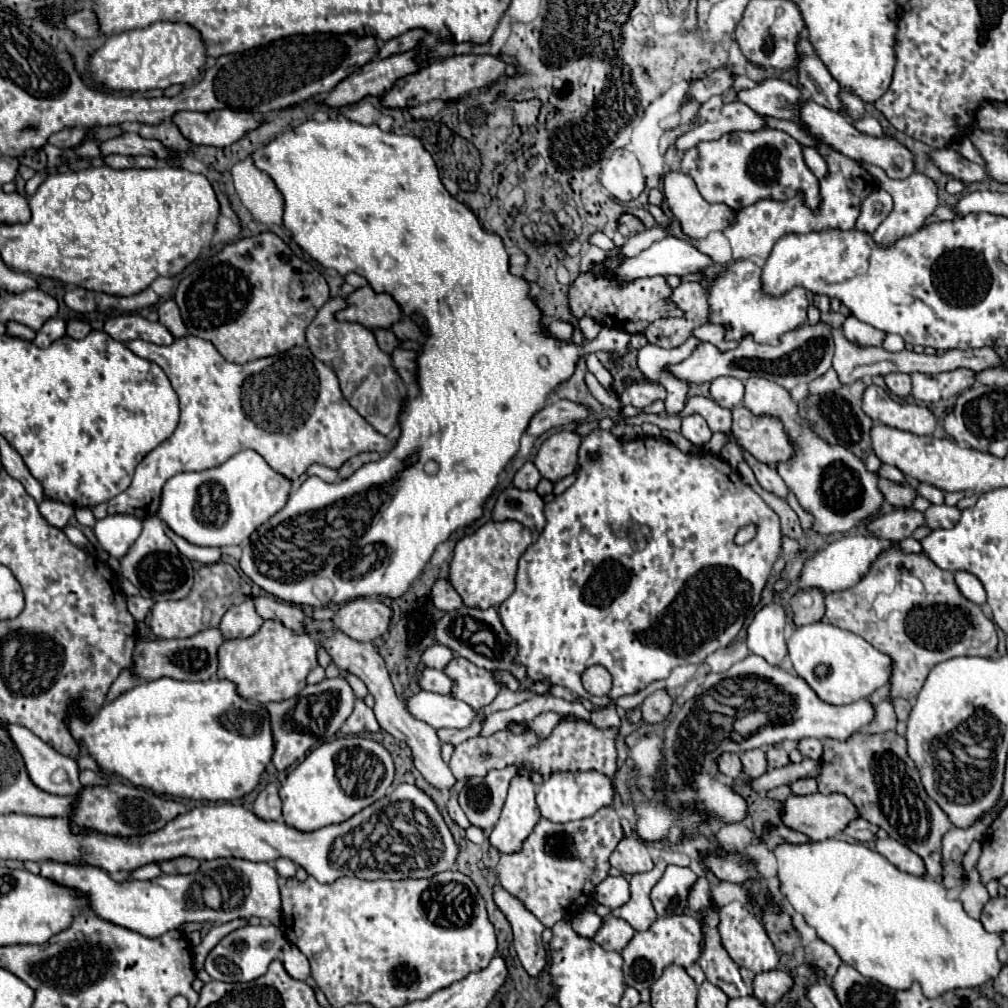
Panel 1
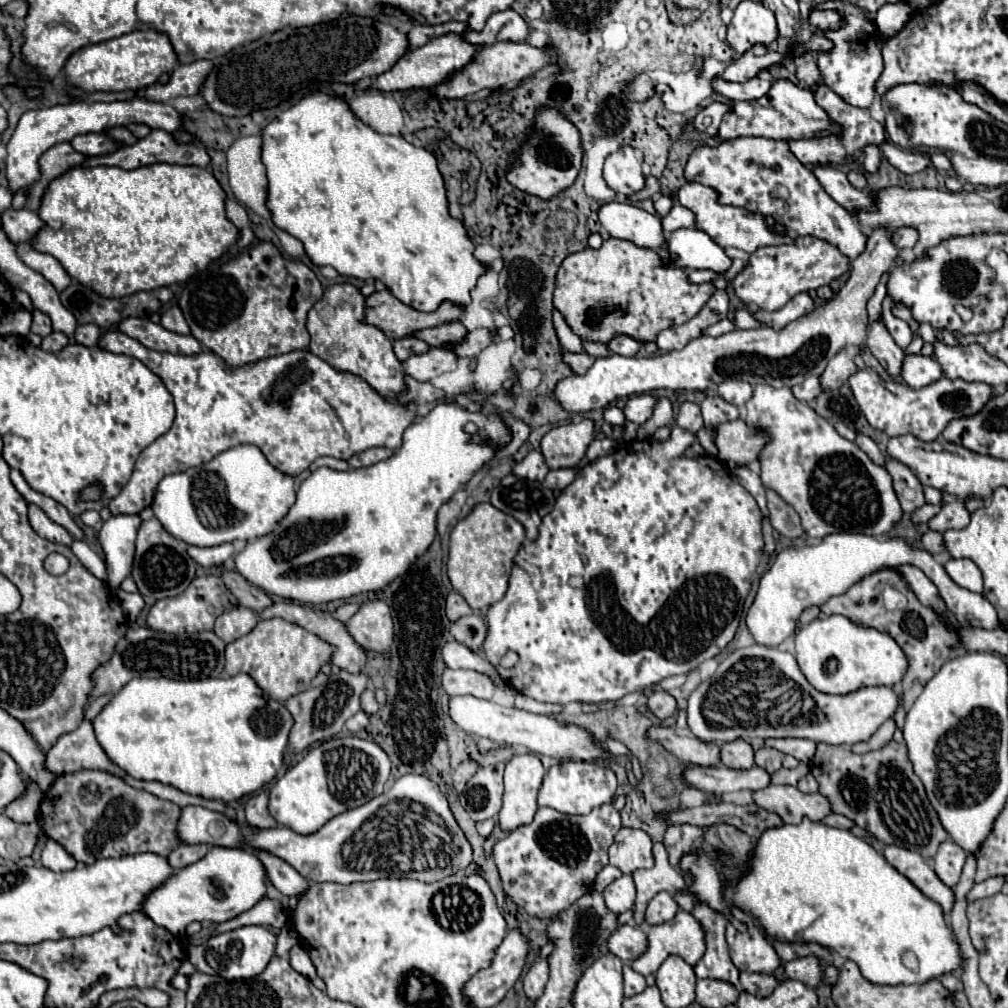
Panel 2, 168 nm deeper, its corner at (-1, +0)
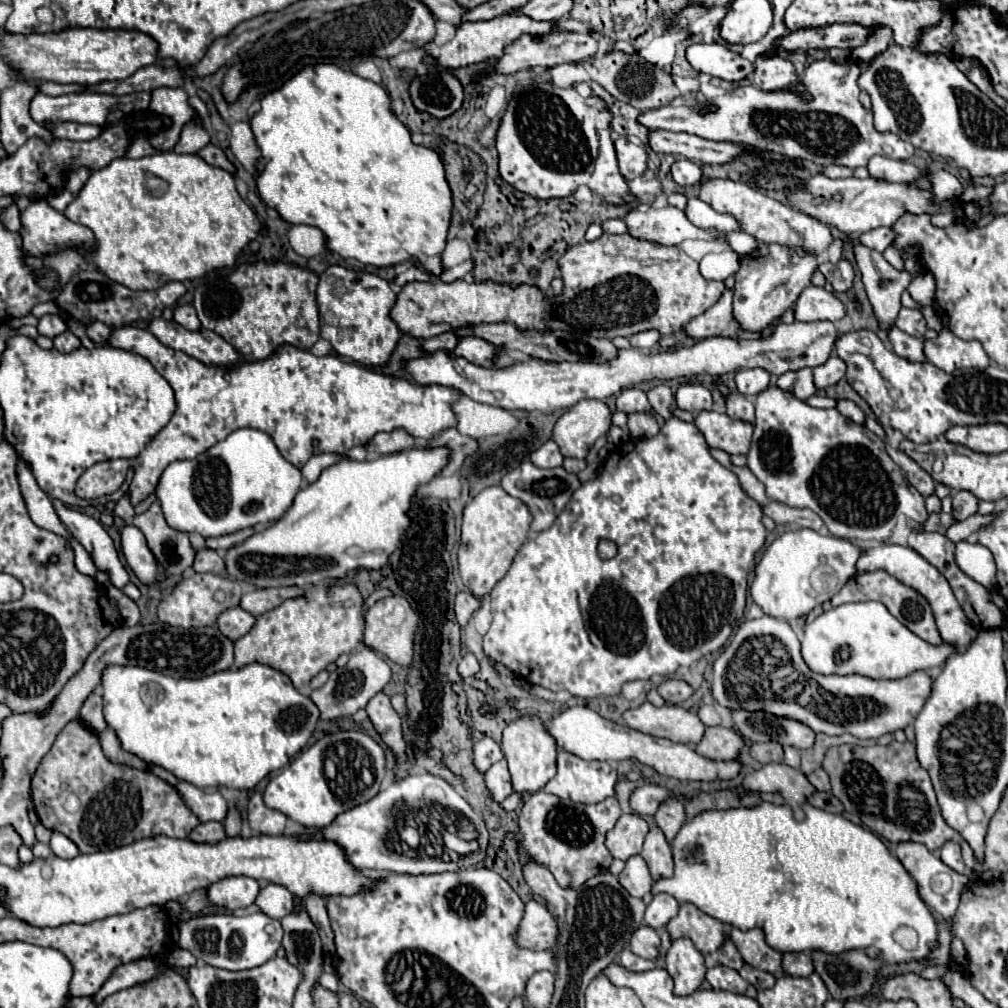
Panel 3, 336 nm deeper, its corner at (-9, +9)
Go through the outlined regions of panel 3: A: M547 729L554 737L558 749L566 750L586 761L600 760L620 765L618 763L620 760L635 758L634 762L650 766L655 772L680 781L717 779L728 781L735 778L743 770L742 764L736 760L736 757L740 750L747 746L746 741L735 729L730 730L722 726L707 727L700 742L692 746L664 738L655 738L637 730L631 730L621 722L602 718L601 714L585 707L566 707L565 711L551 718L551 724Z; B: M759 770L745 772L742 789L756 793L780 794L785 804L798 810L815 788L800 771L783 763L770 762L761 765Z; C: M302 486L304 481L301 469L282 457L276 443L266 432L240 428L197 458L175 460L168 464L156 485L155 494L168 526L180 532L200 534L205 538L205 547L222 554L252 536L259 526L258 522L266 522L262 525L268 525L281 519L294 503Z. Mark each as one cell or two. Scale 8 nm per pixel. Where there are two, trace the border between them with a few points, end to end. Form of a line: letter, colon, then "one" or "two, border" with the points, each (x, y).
A: two, border (692, 746), (696, 752), (708, 759), (735, 759)
B: one
C: two, border (256, 528), (254, 526), (243, 527), (231, 533), (205, 539)

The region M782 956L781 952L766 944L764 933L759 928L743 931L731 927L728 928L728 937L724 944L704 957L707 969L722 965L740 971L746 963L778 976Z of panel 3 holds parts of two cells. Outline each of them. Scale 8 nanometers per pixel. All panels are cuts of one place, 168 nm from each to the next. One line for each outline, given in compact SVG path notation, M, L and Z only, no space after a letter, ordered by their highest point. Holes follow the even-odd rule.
M731 927L728 928L728 937L732 939L746 964L775 976L780 974L783 955L766 944L762 930L753 928L743 931Z
M727 937L727 940L718 950L711 952L711 954L705 955L704 957L707 969L722 965L740 971L745 964L740 952L738 952L738 949L730 937Z

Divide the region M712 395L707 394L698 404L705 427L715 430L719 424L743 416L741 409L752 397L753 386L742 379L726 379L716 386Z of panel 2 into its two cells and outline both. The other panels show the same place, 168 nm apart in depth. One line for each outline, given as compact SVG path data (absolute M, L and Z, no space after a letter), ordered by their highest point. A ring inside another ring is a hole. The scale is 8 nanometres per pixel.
M726 379L726 381L716 386L715 393L722 397L724 401L742 409L753 395L753 386L746 381L742 381L742 379Z
M715 392L712 395L713 397L711 397L711 394L707 394L705 398L698 401L705 427L715 430L719 424L743 416L741 409L736 408L736 405L724 401Z

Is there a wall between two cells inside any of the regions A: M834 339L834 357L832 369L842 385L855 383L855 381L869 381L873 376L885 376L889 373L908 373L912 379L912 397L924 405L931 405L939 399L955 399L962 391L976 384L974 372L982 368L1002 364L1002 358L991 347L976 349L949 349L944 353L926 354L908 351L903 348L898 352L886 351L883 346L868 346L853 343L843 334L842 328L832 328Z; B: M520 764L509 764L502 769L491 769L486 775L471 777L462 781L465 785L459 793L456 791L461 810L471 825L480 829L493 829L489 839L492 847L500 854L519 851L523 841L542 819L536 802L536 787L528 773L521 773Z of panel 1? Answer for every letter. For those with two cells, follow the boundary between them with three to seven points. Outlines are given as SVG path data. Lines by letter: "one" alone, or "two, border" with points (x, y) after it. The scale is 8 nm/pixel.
A: two, border (973, 372), (965, 367), (957, 367), (953, 370), (938, 373), (913, 372), (910, 374)
B: two, border (520, 773), (514, 775), (509, 780), (501, 812), (492, 826), (493, 828)

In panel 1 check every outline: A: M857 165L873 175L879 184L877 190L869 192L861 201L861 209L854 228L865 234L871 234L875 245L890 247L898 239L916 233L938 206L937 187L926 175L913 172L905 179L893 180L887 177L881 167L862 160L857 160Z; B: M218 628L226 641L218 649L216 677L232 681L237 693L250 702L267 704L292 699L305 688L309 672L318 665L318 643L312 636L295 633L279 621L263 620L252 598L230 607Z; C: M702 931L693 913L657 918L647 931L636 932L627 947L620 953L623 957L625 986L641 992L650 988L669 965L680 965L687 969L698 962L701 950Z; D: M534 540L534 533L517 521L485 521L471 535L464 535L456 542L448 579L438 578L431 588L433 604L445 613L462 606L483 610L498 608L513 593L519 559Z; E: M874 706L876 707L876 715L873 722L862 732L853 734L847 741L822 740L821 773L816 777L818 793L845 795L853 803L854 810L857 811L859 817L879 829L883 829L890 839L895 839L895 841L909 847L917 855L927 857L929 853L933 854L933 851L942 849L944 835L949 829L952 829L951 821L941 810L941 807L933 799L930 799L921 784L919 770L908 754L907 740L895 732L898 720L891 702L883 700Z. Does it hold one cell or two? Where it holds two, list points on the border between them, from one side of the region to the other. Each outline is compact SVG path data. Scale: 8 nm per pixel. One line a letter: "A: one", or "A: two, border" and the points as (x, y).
A: two, border (879, 188), (882, 188), (892, 198), (893, 205), (887, 216), (871, 234)
B: two, border (264, 620), (253, 634), (226, 640)
C: one
D: two, border (448, 579), (456, 592), (464, 605)
E: two, border (894, 730), (873, 734), (862, 731)

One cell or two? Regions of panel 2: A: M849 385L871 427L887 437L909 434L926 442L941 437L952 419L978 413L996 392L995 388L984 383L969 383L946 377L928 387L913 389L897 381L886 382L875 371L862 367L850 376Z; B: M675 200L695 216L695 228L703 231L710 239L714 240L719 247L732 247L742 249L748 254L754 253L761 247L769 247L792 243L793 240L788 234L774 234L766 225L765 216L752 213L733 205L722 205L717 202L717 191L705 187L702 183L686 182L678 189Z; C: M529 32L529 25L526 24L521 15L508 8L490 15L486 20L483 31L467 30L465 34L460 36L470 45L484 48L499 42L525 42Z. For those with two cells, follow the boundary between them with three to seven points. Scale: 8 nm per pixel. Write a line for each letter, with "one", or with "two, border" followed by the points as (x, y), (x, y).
A: one
B: one
C: one

